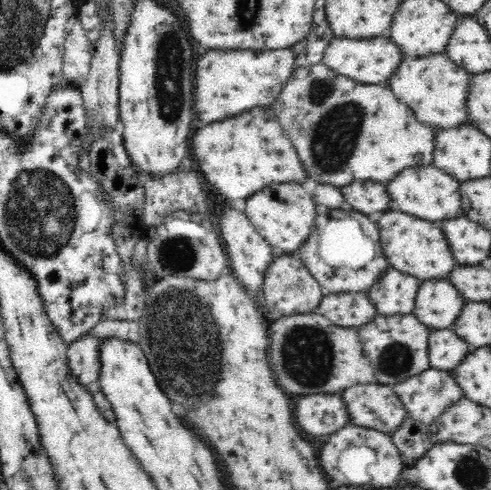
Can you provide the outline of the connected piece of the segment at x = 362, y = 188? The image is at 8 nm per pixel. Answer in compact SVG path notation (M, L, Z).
M356 180L341 187L346 202L351 208L356 208L364 214L372 212L386 212L392 206L392 197L388 194L386 184L374 182L374 180Z

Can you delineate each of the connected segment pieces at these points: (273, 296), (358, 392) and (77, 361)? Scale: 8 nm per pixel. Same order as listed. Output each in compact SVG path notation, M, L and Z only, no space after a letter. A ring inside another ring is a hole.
M277 252L274 262L268 266L262 298L258 299L258 304L262 304L261 307L266 308L266 312L268 312L268 320L278 320L283 316L311 313L318 309L322 300L323 289L312 277L308 267L298 255Z
M378 382L374 384L357 384L352 388L348 388L348 390L344 390L341 396L344 396L342 400L346 403L350 423L354 425L375 428L386 434L391 434L409 417L402 400L400 400L396 391L392 390L391 386Z
M88 334L67 346L68 364L72 373L78 377L80 383L84 383L92 391L92 394L101 390L100 349L104 342L104 339Z

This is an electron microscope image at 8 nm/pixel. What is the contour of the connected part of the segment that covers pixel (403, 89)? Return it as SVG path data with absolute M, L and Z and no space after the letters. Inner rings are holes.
M446 52L404 58L396 73L389 78L388 84L392 86L396 96L400 96L400 100L404 100L416 113L418 120L424 120L422 123L427 125L432 124L436 130L469 123L467 100L470 72L466 74L464 67L452 62Z

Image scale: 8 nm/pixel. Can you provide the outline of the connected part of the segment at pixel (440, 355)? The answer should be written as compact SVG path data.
M452 330L432 332L432 368L452 370L468 354L468 344Z

